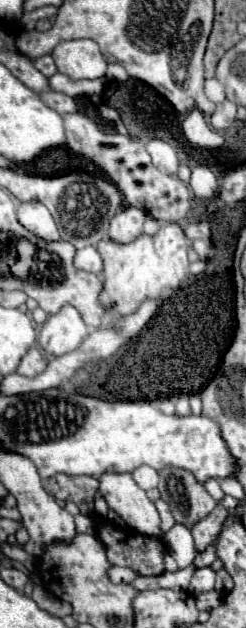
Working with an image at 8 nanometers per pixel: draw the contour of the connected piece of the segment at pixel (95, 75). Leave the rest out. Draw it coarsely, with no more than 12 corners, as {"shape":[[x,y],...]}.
{"shape":[[61,41],[51,53],[71,79],[105,77],[95,41]]}

